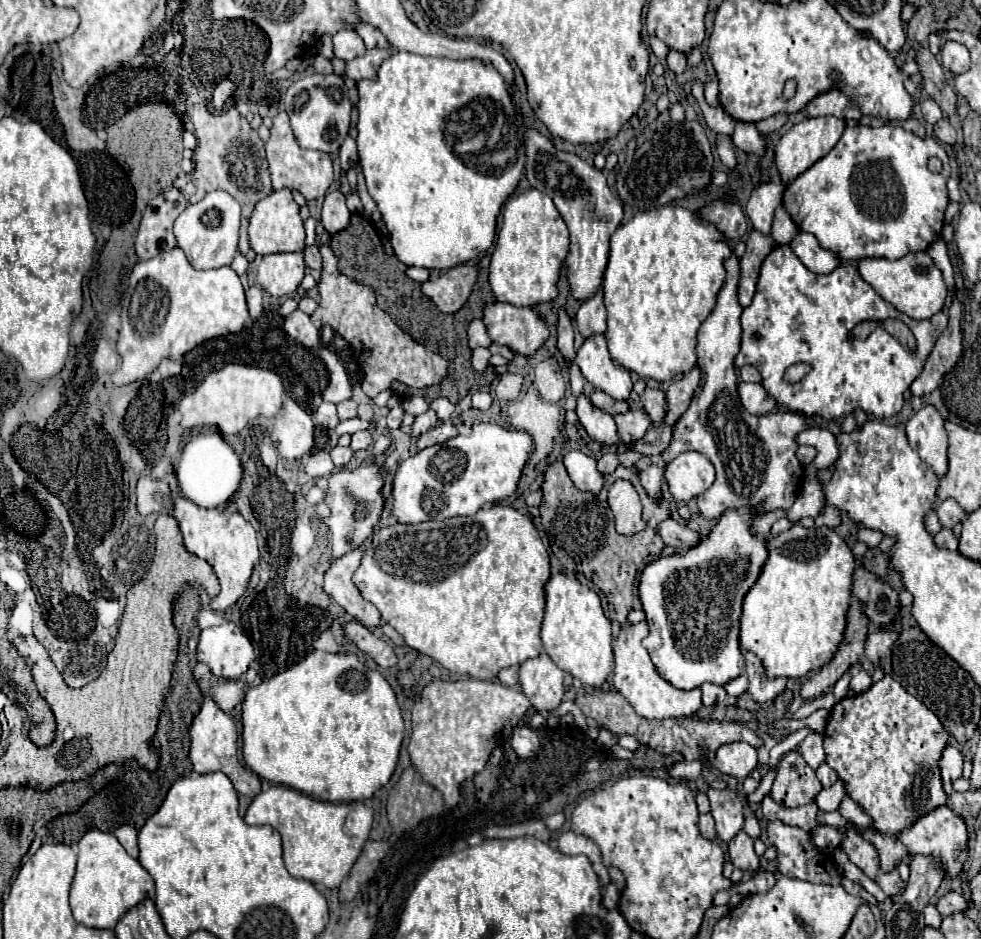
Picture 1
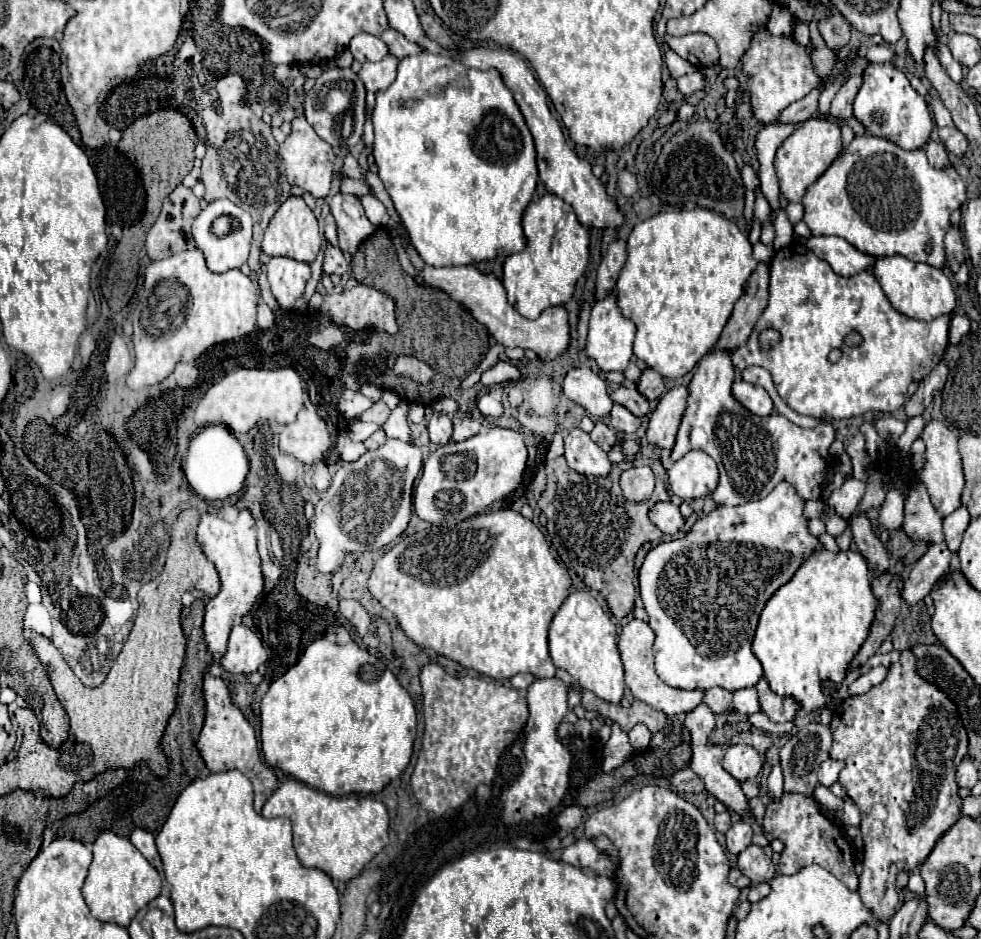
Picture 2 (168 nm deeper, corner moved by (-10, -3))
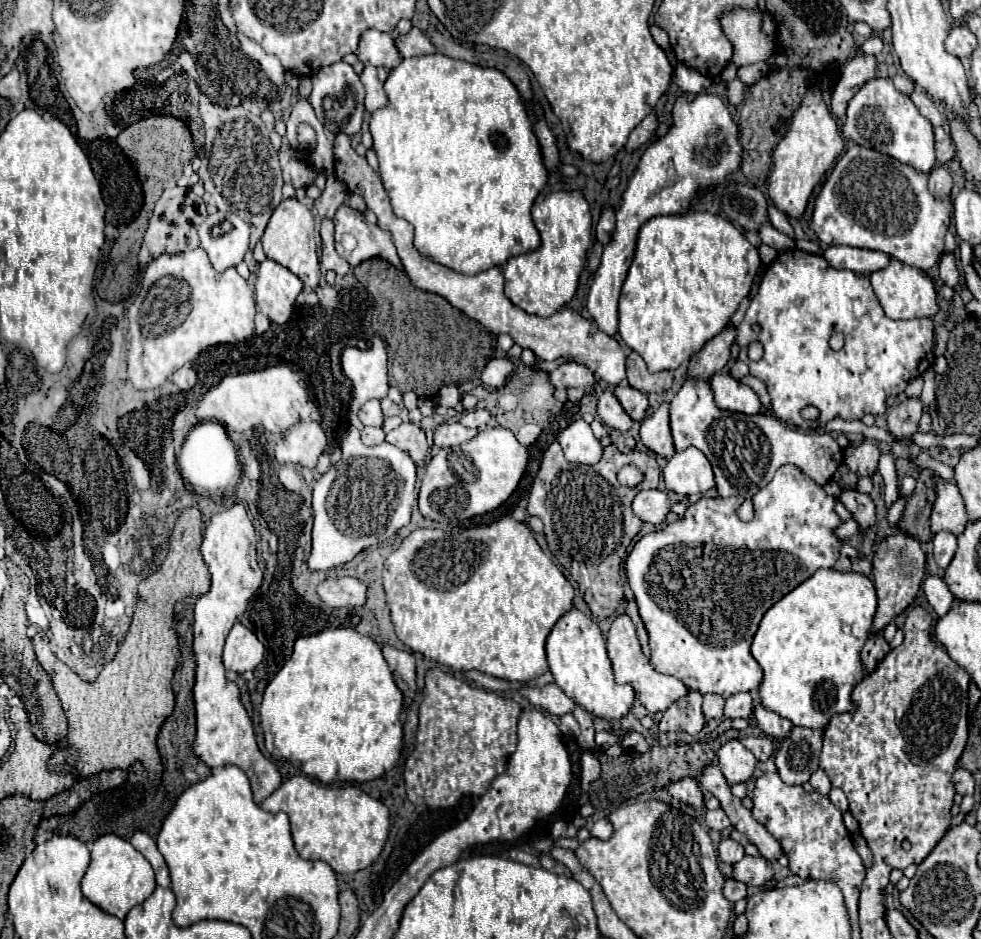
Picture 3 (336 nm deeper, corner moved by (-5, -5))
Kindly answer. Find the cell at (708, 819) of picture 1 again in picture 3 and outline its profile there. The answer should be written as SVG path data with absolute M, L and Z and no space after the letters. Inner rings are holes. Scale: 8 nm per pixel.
M718 808L718 810L708 810L706 816L704 816L704 820L706 820L706 826L708 826L708 828L718 830L718 832L722 832L722 830L726 830L726 828L732 826L730 820L728 820L728 816L726 816L726 812L724 812L722 808Z

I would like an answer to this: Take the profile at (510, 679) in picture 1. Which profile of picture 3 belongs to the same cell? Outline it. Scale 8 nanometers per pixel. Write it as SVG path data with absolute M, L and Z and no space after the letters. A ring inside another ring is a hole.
M546 684L542 688L520 688L522 696L530 700L532 706L538 710L546 710L554 716L564 716L576 708L574 700L570 700L556 684Z

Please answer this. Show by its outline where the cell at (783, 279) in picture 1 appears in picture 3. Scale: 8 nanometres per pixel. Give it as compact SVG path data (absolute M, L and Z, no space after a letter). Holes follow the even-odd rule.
M798 248L778 254L778 258L768 266L768 270L766 270L766 274L764 274L764 278L762 278L762 282L760 282L760 290L758 290L758 294L754 296L754 300L750 302L750 308L746 310L746 316L744 316L744 320L738 324L736 332L738 332L736 340L738 340L738 344L740 344L740 358L748 364L750 374L756 376L756 378L760 378L760 380L766 384L768 394L770 394L770 402L772 402L772 412L774 412L774 416L780 418L780 420L784 420L784 422L788 422L788 424L794 424L796 428L800 428L800 430L804 430L804 432L816 428L817 425L821 427L825 424L824 422L830 422L830 420L834 420L836 416L842 416L844 420L860 420L860 418L862 418L864 414L868 414L868 412L874 414L874 416L884 414L884 404L886 404L888 396L904 392L906 384L908 384L912 378L924 374L924 372L934 364L934 350L932 350L932 348L934 348L934 324L932 324L930 318L912 318L912 320L892 320L892 318L888 318L888 316L884 314L884 310L882 310L882 306L880 306L880 302L878 302L872 286L870 286L870 278L868 278L868 276L862 276L862 274L856 274L856 272L850 272L850 270L832 268L832 266L826 262L826 258L816 256L816 254L802 252L802 250L798 250ZM752 322L758 322L758 324L762 326L762 332L760 332L760 334L756 334L756 332L752 330ZM834 332L844 332L844 346L842 346L842 350L838 350L838 352L832 350L830 344L828 344L828 340L830 340L830 336L832 336ZM754 340L762 342L762 346L764 346L764 356L762 356L758 362L746 360L746 358L748 358L748 356L746 356L746 348L748 348L748 344L754 342ZM804 406L816 406L816 408L820 410L820 421L818 421L818 424L816 421L807 422L800 416L800 410L802 410Z

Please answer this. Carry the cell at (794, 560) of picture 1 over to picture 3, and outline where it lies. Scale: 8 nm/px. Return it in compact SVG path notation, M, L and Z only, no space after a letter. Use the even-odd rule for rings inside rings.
M832 568L818 570L812 578L788 592L764 614L752 642L752 656L764 670L764 680L760 684L762 706L782 718L788 718L794 726L818 730L824 730L832 716L854 712L856 704L850 700L850 694L862 680L860 650L872 630L874 614L876 590L874 582L864 574L836 572Z

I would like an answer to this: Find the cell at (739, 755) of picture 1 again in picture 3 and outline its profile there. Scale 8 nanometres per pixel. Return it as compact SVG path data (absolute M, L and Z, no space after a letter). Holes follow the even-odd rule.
M730 740L718 750L718 768L728 784L746 782L754 774L756 758L740 740Z

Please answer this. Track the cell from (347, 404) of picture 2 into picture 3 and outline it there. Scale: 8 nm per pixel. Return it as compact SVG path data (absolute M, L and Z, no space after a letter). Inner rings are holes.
M368 400L360 412L358 412L360 420L364 426L382 426L384 424L384 414L380 410L380 402L378 400Z

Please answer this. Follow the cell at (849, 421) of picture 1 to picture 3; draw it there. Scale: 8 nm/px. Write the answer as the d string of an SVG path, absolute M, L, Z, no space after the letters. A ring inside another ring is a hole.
M864 440L862 444L846 452L848 468L860 476L872 476L874 470L878 468L878 458L880 458L880 450L870 440Z

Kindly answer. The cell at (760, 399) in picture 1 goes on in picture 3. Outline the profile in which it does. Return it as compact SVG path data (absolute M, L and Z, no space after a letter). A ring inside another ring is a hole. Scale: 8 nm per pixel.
M714 374L710 378L710 388L714 392L714 402L722 410L730 412L744 412L744 414L758 414L760 412L760 400L756 392L742 384L740 380L732 378L730 374Z

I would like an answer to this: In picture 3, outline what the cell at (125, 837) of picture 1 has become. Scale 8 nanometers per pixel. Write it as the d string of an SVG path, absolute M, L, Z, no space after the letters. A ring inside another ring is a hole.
M136 832L136 834L130 838L130 844L132 844L138 852L142 852L144 858L152 864L152 868L154 868L154 872L156 872L156 882L158 882L158 886L168 888L168 886L170 886L168 864L166 864L166 860L164 860L164 856L158 852L154 838L150 838L146 832Z

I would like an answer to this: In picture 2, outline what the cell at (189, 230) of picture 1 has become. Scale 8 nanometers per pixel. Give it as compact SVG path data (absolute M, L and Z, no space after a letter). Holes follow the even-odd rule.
M227 198L215 200L215 202L207 204L201 210L201 214L195 218L195 222L193 222L193 238L195 238L195 246L203 252L205 260L207 260L207 268L211 272L227 272L227 270L233 270L233 268L241 268L247 262L247 256L249 256L249 244L251 244L251 214L247 214L247 210L235 206ZM223 214L229 214L231 218L235 218L237 228L231 230L227 236L217 236L213 232L211 224L213 224L213 220L217 216L223 216Z

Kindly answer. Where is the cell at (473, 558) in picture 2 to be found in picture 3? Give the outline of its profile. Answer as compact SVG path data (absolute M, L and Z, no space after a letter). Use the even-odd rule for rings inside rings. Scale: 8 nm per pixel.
M504 516L488 526L478 526L478 528L468 528L462 532L444 532L438 528L418 528L414 530L408 538L404 538L402 546L396 548L390 558L386 560L386 568L384 568L384 590L386 590L386 600L392 612L392 622L396 628L396 636L400 638L400 642L404 642L412 652L420 652L426 658L450 666L452 670L478 670L484 674L490 674L494 678L502 678L502 680L510 680L510 682L524 682L524 680L532 680L540 674L546 672L548 662L546 662L546 652L544 652L544 644L546 638L552 630L552 626L558 622L558 618L562 618L570 608L572 608L572 598L574 598L574 588L572 584L566 580L566 576L558 570L558 566L544 554L544 550L540 548L540 544L534 540L532 530L524 524L524 522L516 522L510 516Z

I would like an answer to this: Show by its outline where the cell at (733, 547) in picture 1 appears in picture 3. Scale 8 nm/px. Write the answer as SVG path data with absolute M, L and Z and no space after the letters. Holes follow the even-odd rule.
M794 464L778 468L774 478L752 496L754 520L742 522L736 516L736 508L742 502L742 496L702 496L690 504L686 514L676 522L644 534L624 562L626 580L636 596L640 618L650 636L652 666L662 674L682 680L700 694L714 692L722 698L760 686L762 668L750 654L750 644L762 616L818 568L832 568L840 556L836 554L836 544L838 552L842 546L842 540L834 536L834 530L842 524L834 510L838 500L828 496L820 484L814 484L814 480Z

